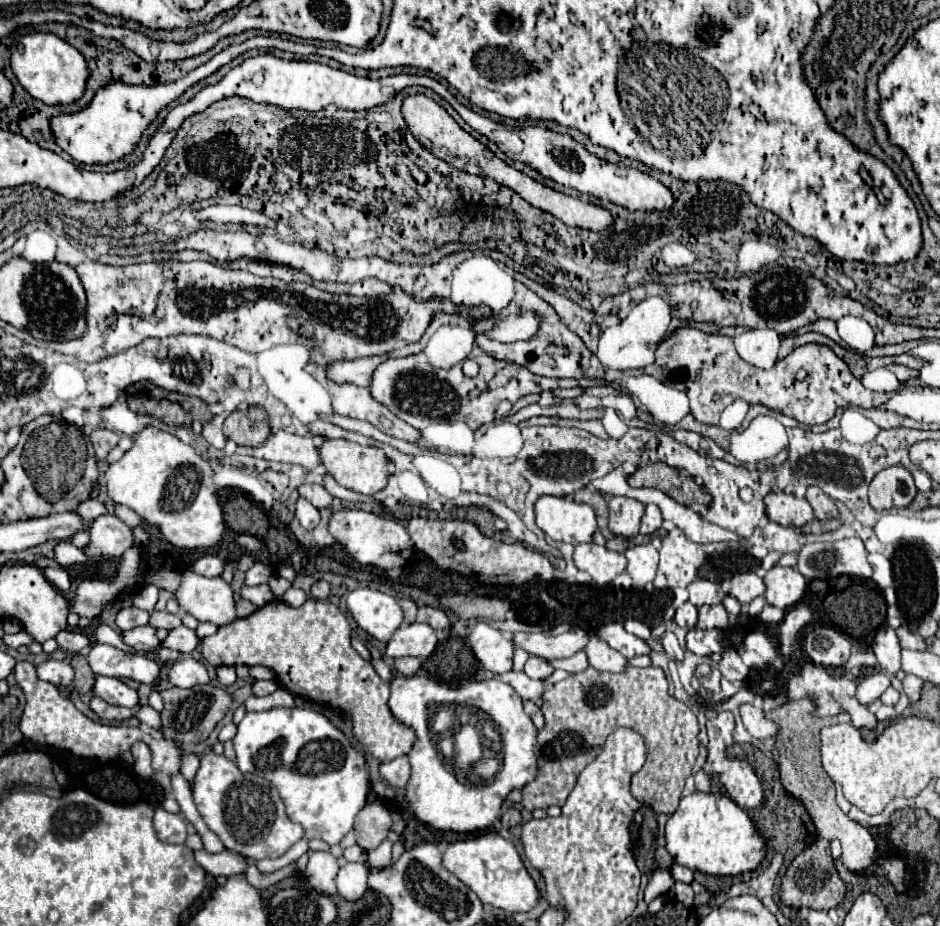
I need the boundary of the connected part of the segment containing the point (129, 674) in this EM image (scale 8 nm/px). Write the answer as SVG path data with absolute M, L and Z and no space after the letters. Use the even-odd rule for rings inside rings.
M96 643L92 645L88 653L90 669L96 675L104 677L118 677L118 679L134 679L138 683L156 683L160 677L160 665L156 659L150 659L146 655L126 653L112 645Z

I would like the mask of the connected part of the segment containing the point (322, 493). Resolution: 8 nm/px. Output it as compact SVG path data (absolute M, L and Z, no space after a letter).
M300 485L298 491L300 491L300 497L308 499L316 509L330 507L332 499L334 499L322 485Z

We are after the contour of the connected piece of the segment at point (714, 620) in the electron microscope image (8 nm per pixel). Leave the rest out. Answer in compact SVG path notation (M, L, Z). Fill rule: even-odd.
M724 605L716 607L700 607L698 611L698 629L726 629L728 627L728 613Z

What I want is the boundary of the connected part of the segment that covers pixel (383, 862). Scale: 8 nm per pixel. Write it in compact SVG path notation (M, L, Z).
M386 839L382 841L374 851L368 853L368 863L370 867L376 867L376 869L386 869L392 861L392 841Z

